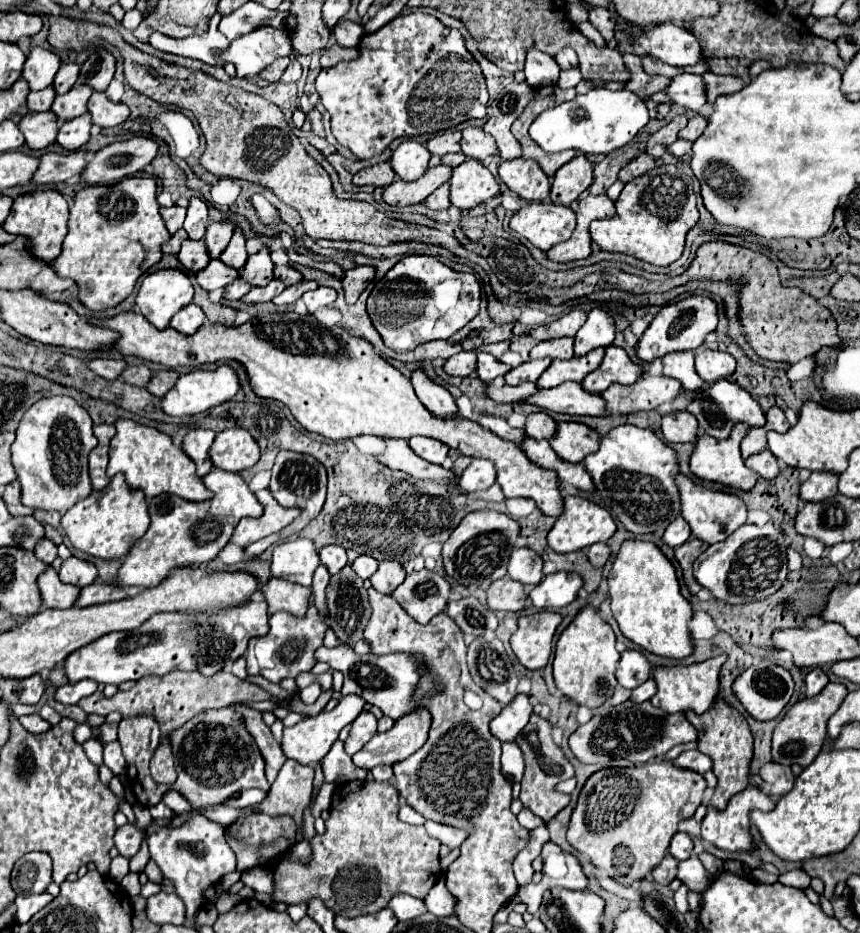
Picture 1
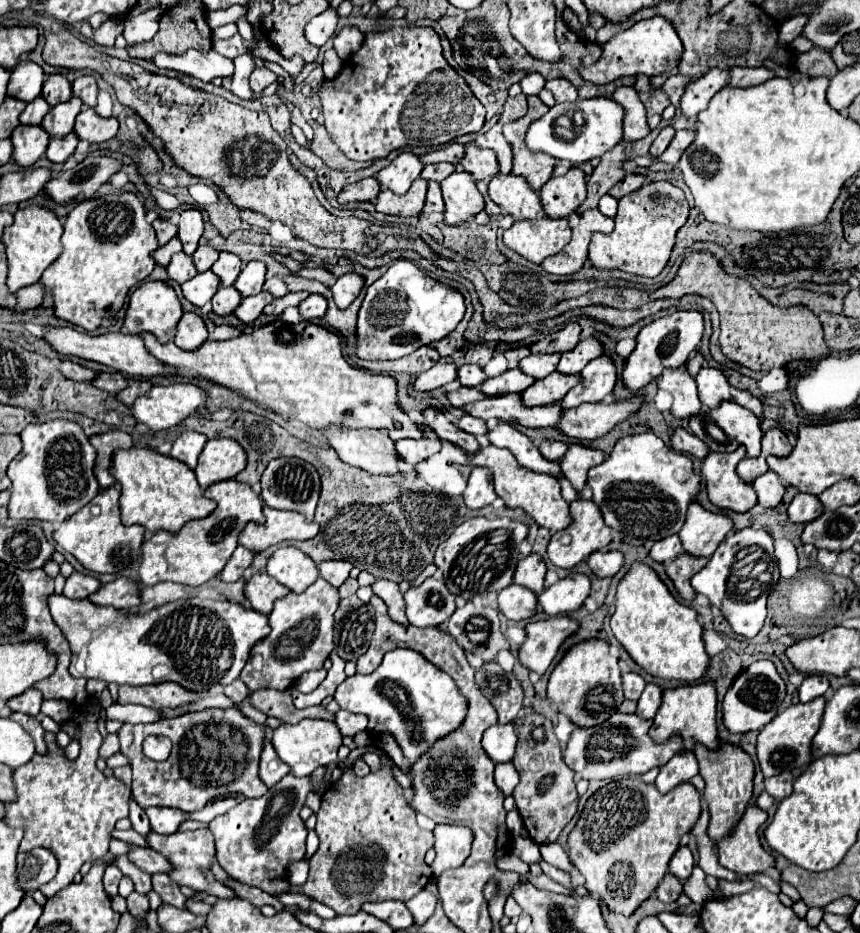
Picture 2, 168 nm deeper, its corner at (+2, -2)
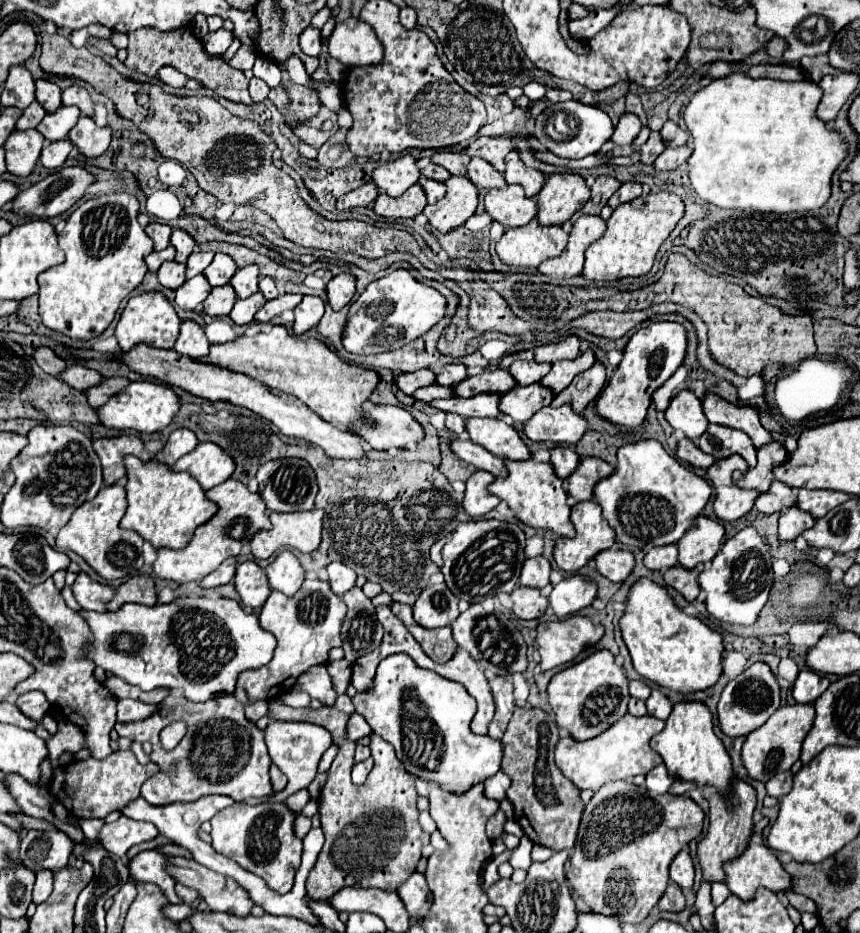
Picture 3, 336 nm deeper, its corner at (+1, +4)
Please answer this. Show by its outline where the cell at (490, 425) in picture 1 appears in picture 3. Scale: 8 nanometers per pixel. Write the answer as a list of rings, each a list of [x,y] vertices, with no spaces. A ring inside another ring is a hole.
[[[448,414],[448,416],[446,416],[446,426],[448,426],[448,430],[454,432],[456,436],[468,438],[468,432],[466,432],[466,420],[460,418],[460,414]]]

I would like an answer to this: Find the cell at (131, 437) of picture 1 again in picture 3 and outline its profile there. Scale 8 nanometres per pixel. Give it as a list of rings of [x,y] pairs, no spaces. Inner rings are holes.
[[[124,456],[126,466],[126,492],[128,492],[128,510],[120,522],[120,528],[136,530],[142,538],[152,542],[154,548],[182,548],[192,538],[196,526],[212,518],[218,506],[206,498],[202,486],[188,472],[174,472],[168,464],[152,458],[148,462]]]

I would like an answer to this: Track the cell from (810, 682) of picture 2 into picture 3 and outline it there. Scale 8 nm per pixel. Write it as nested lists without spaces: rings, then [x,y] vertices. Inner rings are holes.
[[[806,668],[798,674],[798,678],[792,686],[792,696],[800,704],[812,704],[828,686],[830,686],[830,680],[826,674]]]

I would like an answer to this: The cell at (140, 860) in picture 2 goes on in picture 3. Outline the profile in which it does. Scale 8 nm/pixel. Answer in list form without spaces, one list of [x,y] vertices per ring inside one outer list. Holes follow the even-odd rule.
[[[168,856],[166,872],[176,882],[198,890],[210,910],[230,912],[236,916],[250,916],[250,910],[254,908],[252,898],[236,880],[216,874],[200,866],[196,860],[188,860],[184,856]]]

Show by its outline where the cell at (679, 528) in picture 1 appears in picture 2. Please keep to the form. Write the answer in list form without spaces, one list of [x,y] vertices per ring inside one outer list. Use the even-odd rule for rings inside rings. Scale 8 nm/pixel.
[[[673,534],[673,536],[667,536],[667,540],[659,540],[653,544],[653,548],[649,550],[649,556],[655,560],[655,562],[661,562],[661,564],[667,564],[671,560],[675,560],[677,556],[681,554],[681,542],[679,542],[679,536]]]

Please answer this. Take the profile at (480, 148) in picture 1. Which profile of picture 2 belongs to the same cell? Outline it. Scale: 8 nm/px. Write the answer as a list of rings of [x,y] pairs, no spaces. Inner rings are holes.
[[[467,144],[465,148],[467,148],[467,154],[461,160],[461,170],[469,172],[475,178],[475,182],[491,180],[493,176],[499,174],[497,158],[495,158],[495,154],[491,150],[477,148],[475,144]]]

